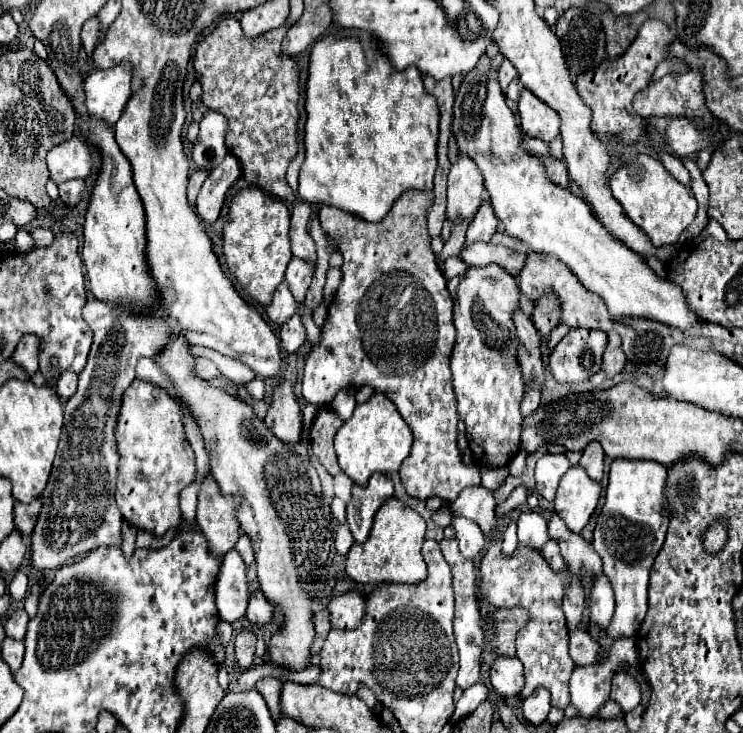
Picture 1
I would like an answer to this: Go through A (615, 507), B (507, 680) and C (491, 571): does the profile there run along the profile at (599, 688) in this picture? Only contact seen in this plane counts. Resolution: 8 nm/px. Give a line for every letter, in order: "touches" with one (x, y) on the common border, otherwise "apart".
A: touches (624, 636)
B: apart
C: touches (568, 684)

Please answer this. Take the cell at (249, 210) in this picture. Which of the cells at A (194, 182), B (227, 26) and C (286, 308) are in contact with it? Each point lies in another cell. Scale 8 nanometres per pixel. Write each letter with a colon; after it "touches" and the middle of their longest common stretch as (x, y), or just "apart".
A: apart
B: touches (270, 193)
C: touches (273, 292)

